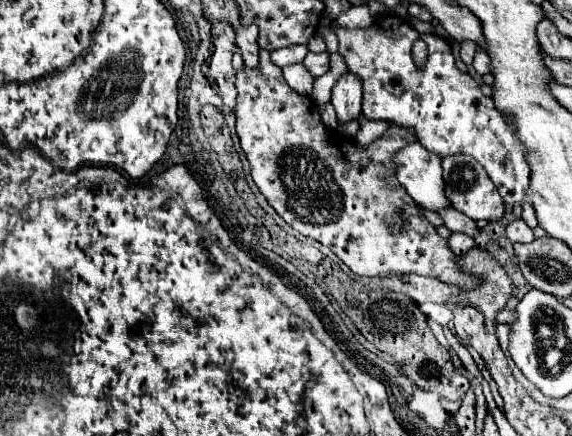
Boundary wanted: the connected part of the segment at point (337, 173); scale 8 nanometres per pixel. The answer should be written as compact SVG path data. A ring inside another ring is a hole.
M261 50L259 68L249 70L247 66L237 72L237 136L241 148L251 164L251 176L259 186L261 194L269 200L275 212L303 236L319 240L331 248L355 274L359 276L383 276L383 274L419 274L437 278L445 284L453 284L461 290L473 290L479 286L479 278L459 268L459 258L449 250L447 240L421 214L415 200L403 190L395 176L393 156L407 144L415 142L413 128L403 128L389 122L389 130L367 146L359 146L355 138L345 140L345 150L335 136L323 126L319 108L309 98L297 94L285 82L281 68L275 66L267 50Z

